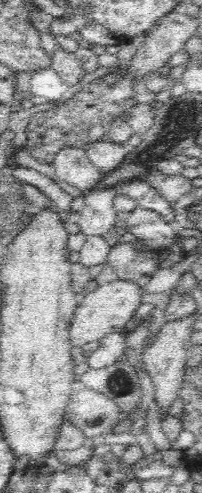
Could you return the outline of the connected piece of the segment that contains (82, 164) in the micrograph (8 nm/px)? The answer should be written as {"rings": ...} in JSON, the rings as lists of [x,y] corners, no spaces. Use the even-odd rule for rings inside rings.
{"rings":[[[67,147],[57,153],[53,161],[56,175],[61,181],[87,191],[97,183],[100,173],[93,166],[84,149]]]}

